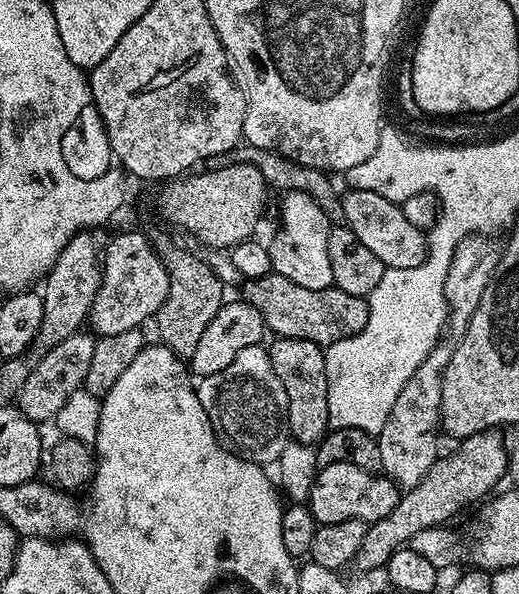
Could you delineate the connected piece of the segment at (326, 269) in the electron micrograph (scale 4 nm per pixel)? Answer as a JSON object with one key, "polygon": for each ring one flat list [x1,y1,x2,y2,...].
{"polygon":[[287,191,282,199,282,224,269,244,270,266,273,274,288,277,304,289,328,289,334,286,332,261,328,261,328,233,332,226,330,219,320,205,308,193]]}

